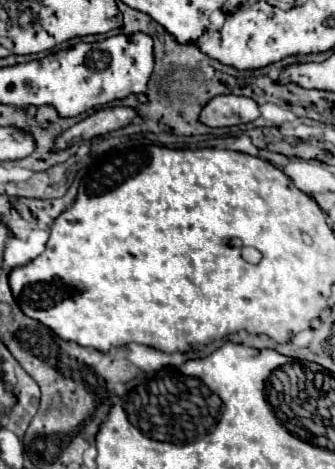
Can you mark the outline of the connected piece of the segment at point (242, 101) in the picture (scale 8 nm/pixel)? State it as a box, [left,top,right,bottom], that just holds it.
[200,96,260,126]

